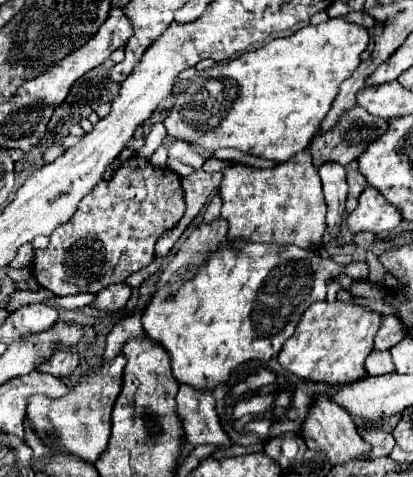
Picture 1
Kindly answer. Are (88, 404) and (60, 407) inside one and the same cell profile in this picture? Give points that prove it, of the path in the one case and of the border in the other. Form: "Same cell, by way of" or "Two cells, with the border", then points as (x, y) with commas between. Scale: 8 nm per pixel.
Same cell, by way of (74, 403)

